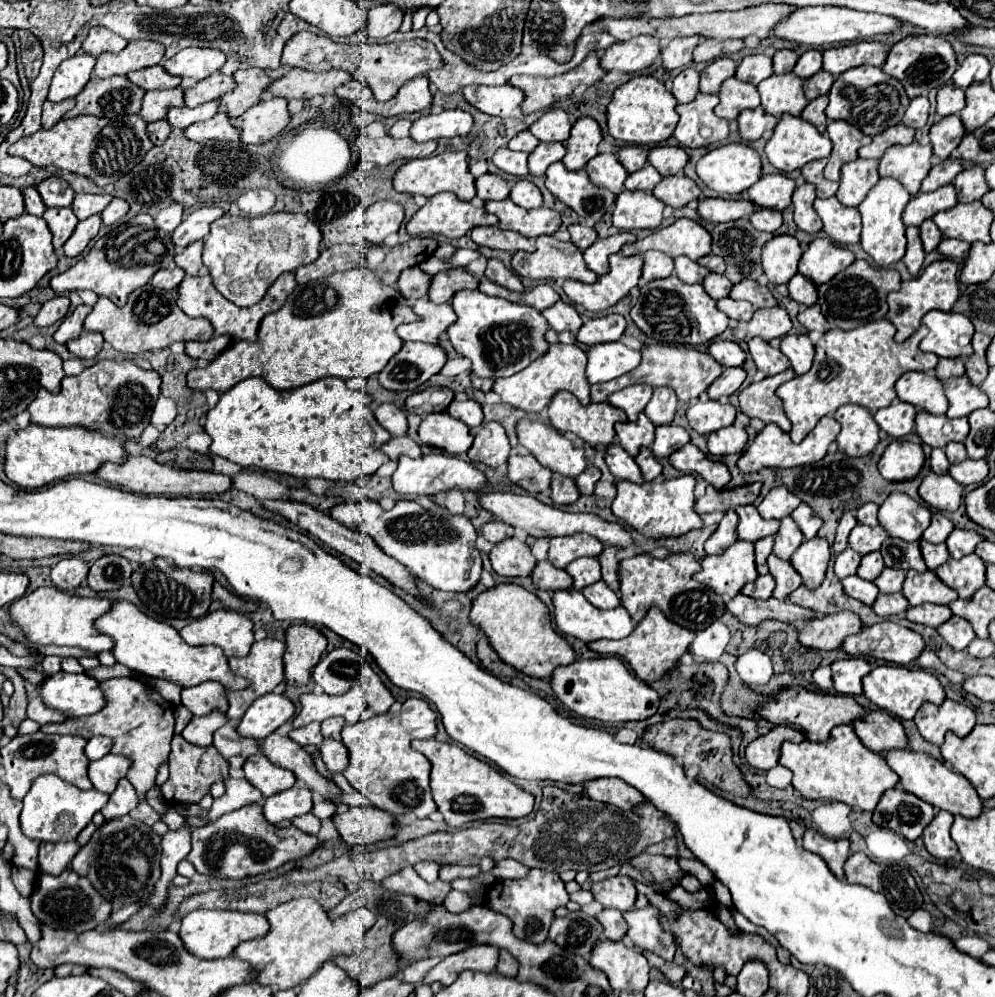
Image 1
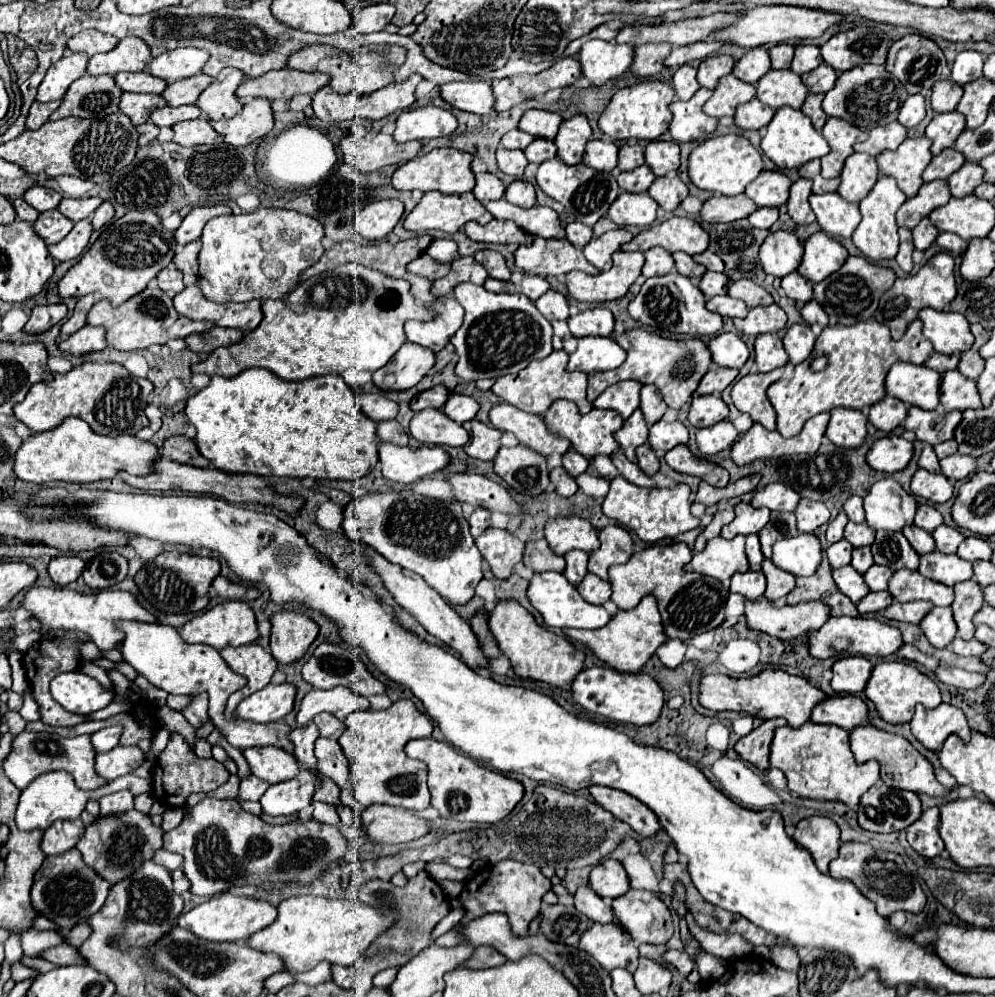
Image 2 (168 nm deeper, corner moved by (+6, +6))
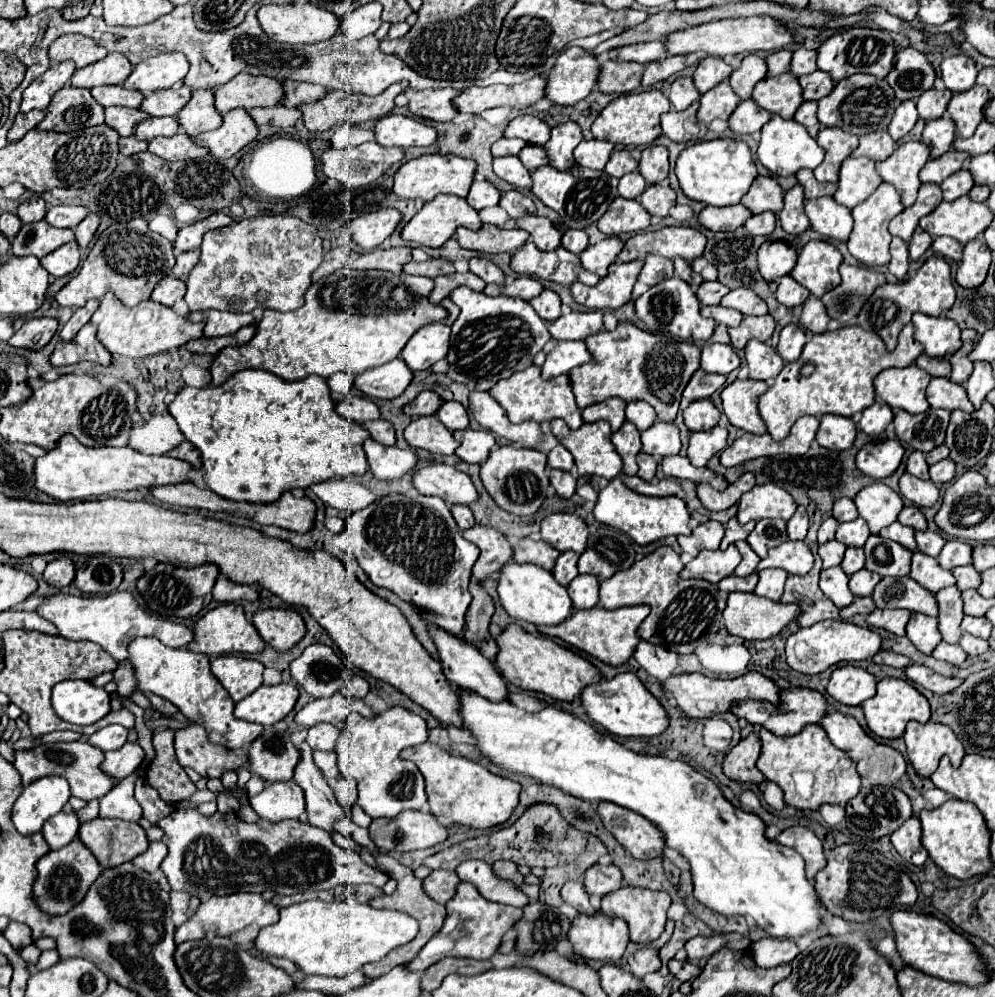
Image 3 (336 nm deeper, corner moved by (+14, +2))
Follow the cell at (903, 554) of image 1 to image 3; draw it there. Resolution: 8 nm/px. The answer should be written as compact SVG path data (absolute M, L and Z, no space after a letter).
M872 534L864 544L866 568L880 576L906 576L910 572L912 552L894 540Z

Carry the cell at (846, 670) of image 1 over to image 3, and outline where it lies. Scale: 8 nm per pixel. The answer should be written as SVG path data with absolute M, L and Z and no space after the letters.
M842 666L832 672L826 690L840 704L860 706L864 700L876 694L876 678L862 668Z

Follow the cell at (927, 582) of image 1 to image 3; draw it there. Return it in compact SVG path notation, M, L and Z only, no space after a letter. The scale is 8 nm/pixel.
M910 576L882 578L872 592L872 600L876 608L904 608L926 616L938 616L934 594L918 586Z

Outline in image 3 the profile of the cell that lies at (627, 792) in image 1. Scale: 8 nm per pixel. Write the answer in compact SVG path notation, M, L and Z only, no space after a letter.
M608 802L598 804L598 816L604 826L614 834L614 838L638 860L652 860L662 856L666 848L666 838L650 820L644 816Z

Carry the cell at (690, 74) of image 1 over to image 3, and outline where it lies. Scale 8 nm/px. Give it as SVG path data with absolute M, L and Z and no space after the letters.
M678 78L670 88L670 104L674 110L686 110L700 100L700 92L694 88L692 78Z

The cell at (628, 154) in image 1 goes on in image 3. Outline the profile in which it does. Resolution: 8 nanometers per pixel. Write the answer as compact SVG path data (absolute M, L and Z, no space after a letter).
M616 150L616 152L612 152L604 172L614 178L622 178L624 174L636 172L636 168L638 168L638 162L632 158L632 154L628 150Z

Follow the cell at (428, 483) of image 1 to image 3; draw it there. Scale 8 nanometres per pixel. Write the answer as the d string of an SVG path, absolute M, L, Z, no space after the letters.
M368 438L364 442L366 460L370 472L378 480L396 480L412 472L416 466L416 454L410 450L400 450L398 446L382 446Z

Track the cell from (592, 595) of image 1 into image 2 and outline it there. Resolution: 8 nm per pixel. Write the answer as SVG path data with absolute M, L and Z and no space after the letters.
M586 574L586 578L576 588L590 604L604 604L610 598L610 584L594 574Z

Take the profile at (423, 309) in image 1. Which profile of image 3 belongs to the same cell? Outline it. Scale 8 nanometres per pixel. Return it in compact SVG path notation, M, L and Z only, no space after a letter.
M436 322L436 324L420 328L408 340L400 356L412 372L420 372L446 356L448 342L450 342L450 326Z

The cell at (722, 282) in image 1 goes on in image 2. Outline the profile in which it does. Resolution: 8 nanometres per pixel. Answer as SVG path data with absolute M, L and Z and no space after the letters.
M706 272L700 280L700 290L704 292L706 298L712 298L716 294L726 294L726 286L728 286L728 278L718 272Z

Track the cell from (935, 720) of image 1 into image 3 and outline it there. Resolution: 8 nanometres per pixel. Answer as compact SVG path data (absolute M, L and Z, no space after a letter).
M910 722L904 732L904 742L908 760L920 778L930 778L936 772L942 756L950 756L954 768L958 768L964 758L962 744L944 724Z

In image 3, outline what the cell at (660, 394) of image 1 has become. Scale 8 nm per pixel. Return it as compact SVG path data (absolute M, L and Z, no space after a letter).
M628 402L626 404L626 420L636 424L636 428L642 432L656 422L656 412L646 402Z

